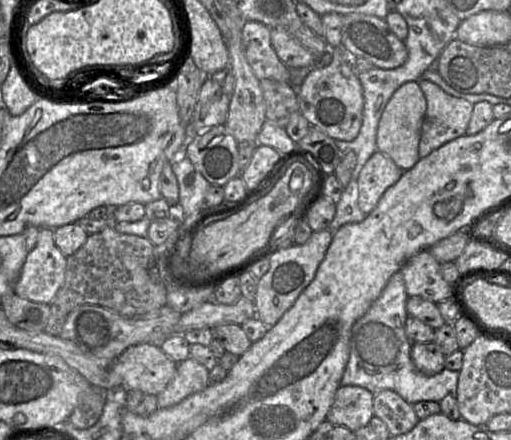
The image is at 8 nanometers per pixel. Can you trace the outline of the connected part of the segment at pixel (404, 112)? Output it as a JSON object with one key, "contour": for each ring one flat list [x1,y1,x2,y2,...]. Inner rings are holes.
{"contour":[[417,81,399,87,387,103,377,130,377,149,390,157,403,171,410,170,421,159,419,144,421,128,426,115,427,101]]}

